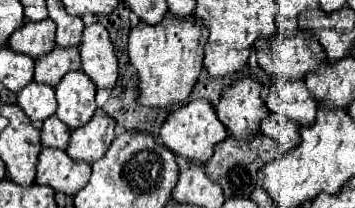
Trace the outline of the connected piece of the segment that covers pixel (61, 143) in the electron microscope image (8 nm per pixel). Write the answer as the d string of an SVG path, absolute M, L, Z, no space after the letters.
M50 116L42 122L42 146L52 146L52 148L66 148L68 138L70 138L70 128L66 128L56 116Z

